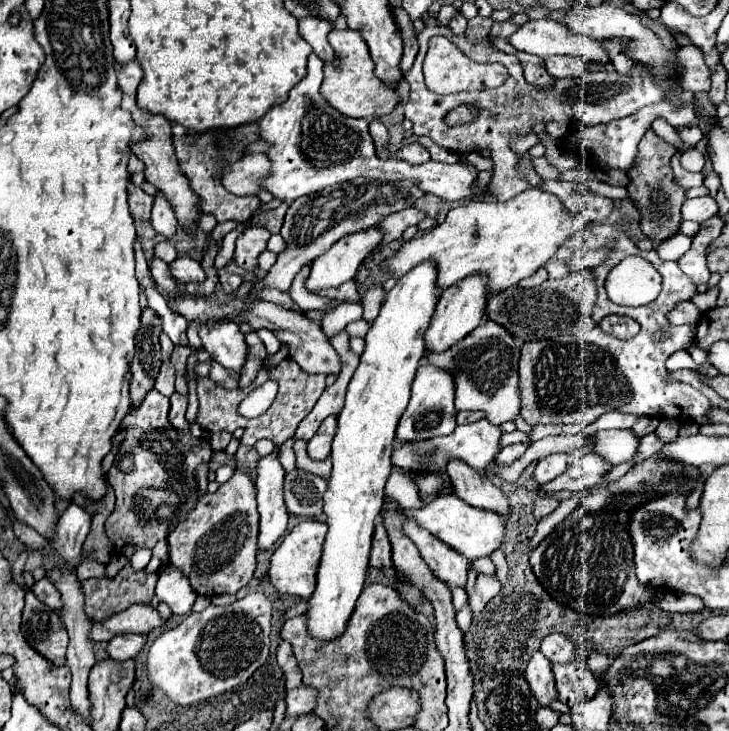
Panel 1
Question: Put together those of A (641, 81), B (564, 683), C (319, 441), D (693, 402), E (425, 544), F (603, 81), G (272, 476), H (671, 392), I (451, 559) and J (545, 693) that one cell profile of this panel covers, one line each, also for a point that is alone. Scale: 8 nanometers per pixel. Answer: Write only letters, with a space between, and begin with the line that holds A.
A F
B
C
D H
E I
G
J

